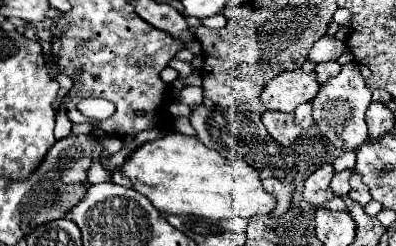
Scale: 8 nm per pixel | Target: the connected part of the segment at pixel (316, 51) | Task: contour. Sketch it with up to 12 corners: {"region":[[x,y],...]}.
{"region":[[321,37],[309,51],[311,63],[335,61],[345,51],[337,37]]}

